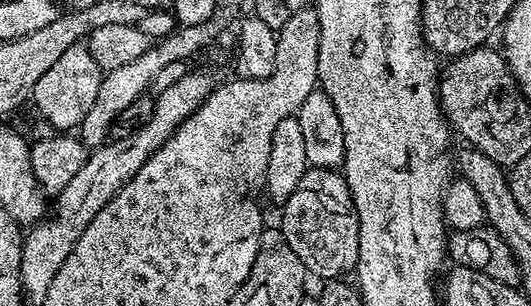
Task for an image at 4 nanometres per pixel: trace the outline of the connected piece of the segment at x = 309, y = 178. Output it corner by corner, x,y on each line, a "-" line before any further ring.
307,169
296,192
288,196
281,207
280,229
292,252
300,256
304,268
321,280
338,280
353,271
358,264
360,228
352,192
345,173
338,170

